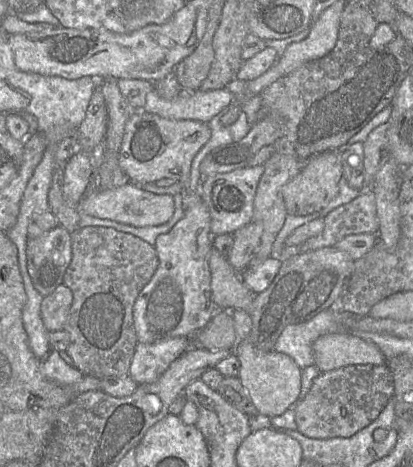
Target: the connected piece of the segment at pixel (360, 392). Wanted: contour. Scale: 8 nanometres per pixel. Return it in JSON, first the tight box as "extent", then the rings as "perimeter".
{"extent":[293,364,393,439],"perimeter":[[[386,364],[348,365],[320,373],[306,396],[293,407],[297,430],[315,439],[351,437],[372,423],[393,395],[393,377]]]}

